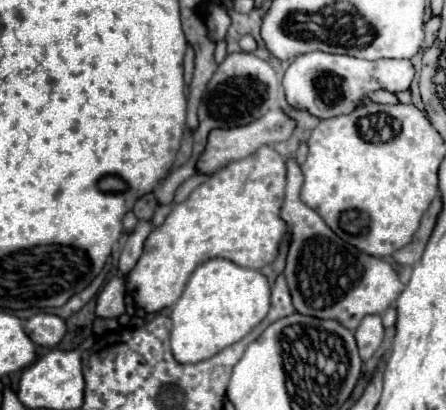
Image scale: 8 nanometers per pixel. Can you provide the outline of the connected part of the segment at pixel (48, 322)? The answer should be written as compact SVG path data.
M38 312L34 314L30 320L24 322L26 326L26 334L30 334L30 338L40 344L40 346L56 346L64 332L66 332L66 324L60 316L56 314L46 314L46 312Z

